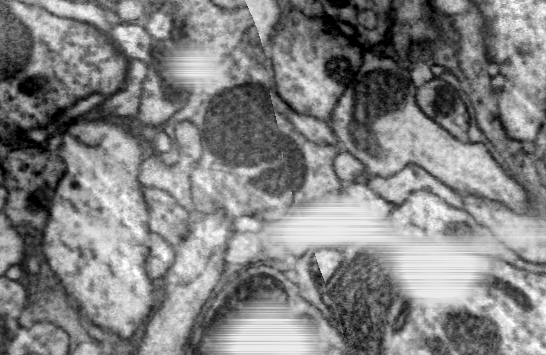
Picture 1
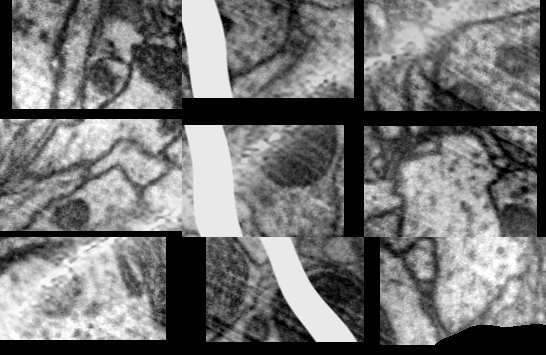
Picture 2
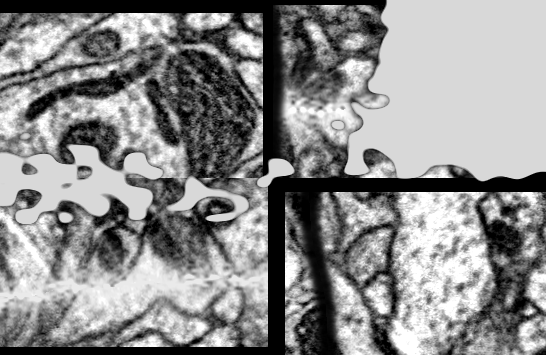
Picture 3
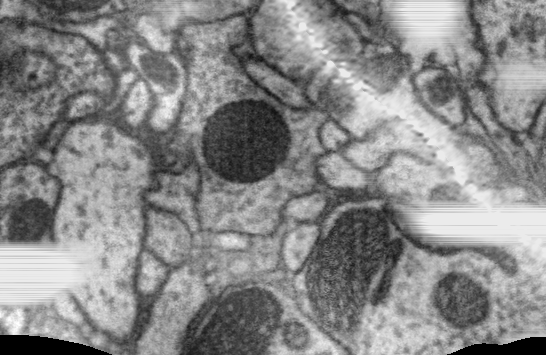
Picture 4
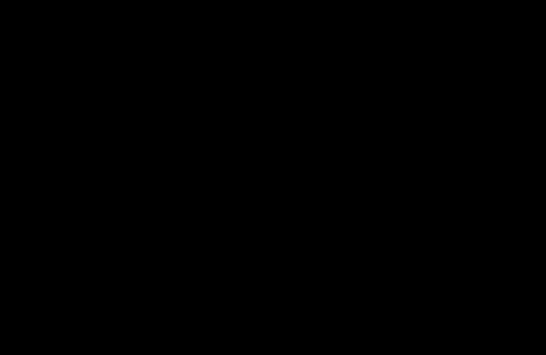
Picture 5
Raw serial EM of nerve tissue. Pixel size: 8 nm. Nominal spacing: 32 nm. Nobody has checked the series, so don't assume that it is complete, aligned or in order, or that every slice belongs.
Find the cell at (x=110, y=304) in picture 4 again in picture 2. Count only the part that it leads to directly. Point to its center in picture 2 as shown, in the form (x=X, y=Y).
(x=453, y=233)

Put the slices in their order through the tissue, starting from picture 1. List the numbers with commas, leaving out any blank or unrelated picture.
1, 3, 2, 4

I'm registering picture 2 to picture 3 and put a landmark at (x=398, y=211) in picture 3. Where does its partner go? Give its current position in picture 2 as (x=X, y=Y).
(x=407, y=195)

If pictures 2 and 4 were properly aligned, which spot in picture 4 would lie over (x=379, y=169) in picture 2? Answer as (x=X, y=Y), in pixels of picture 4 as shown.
(x=166, y=163)

